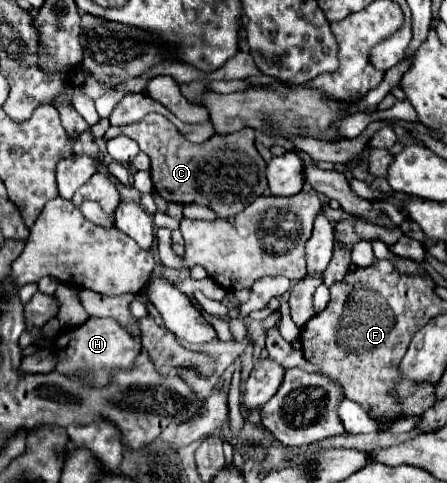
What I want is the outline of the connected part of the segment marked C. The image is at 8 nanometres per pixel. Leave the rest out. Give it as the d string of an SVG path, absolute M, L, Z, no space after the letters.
M149 113L145 115L141 121L133 123L133 125L123 125L123 127L109 127L105 133L105 139L111 139L115 135L127 135L133 141L137 141L139 149L143 153L149 155L151 159L151 179L153 179L153 189L169 203L179 203L179 205L187 205L187 203L199 203L199 205L207 205L209 209L213 209L219 217L233 217L237 213L241 213L253 199L257 199L259 195L265 193L267 189L267 179L265 179L265 161L263 157L257 153L255 143L253 143L253 129L241 129L241 141L235 141L235 135L213 135L209 141L205 143L191 143L185 141L185 137L181 137L181 133L177 131L175 125L171 125L171 121L167 121L163 115L159 113Z

